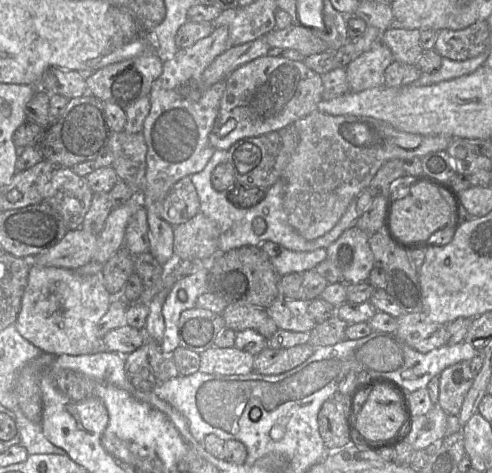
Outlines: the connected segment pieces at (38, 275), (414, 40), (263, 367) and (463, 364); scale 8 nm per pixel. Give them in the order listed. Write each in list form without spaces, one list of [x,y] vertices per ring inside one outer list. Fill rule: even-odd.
[[[30,262],[28,282],[15,326],[22,337],[44,353],[52,353],[56,356],[82,355],[106,350],[104,340],[97,335],[97,328],[100,320],[109,310],[111,294],[104,285],[102,272],[91,276],[81,276],[74,270],[76,269],[43,267]]]
[[[394,25],[380,35],[380,40],[391,50],[394,60],[417,65],[423,52],[420,30]]]
[[[309,343],[280,350],[266,348],[254,356],[253,372],[262,375],[285,373],[305,362],[314,350]]]
[[[461,361],[445,370],[440,375],[438,405],[447,415],[459,415],[466,394],[471,388],[475,376],[469,361]]]

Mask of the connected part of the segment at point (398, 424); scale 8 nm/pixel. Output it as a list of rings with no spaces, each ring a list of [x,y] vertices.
[[[378,385],[356,416],[356,428],[371,440],[397,436],[405,423],[401,398],[390,388]]]

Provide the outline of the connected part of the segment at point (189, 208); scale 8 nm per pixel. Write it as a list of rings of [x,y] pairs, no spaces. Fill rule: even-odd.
[[[191,176],[177,181],[161,206],[161,217],[172,226],[185,223],[200,212],[200,200]]]

